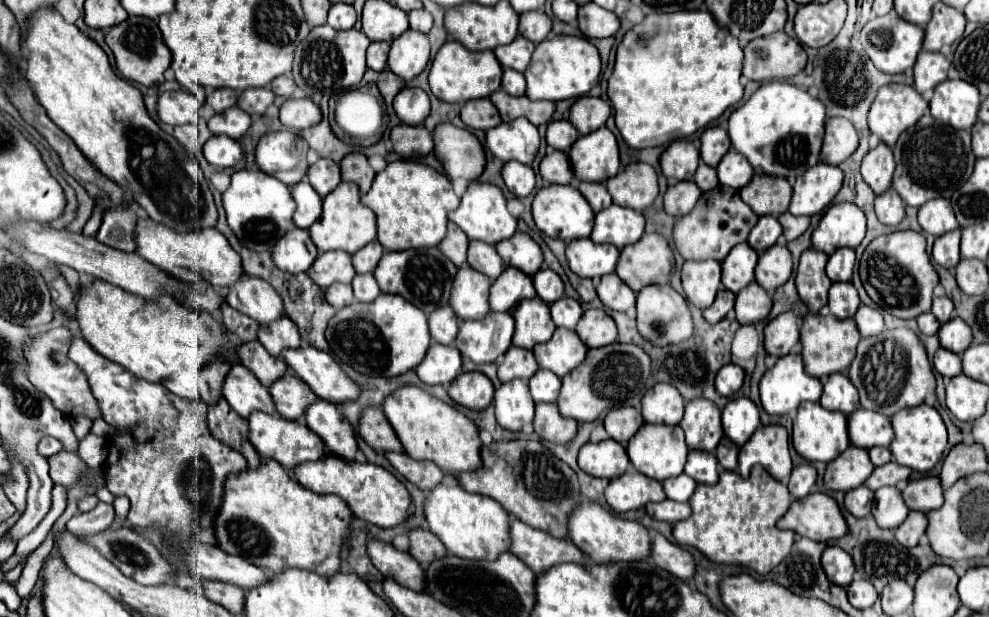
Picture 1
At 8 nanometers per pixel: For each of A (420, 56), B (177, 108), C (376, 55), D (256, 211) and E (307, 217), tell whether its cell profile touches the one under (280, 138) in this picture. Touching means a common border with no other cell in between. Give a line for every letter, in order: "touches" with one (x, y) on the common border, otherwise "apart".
A: apart
B: apart
C: apart
D: touches (274, 176)
E: touches (298, 182)

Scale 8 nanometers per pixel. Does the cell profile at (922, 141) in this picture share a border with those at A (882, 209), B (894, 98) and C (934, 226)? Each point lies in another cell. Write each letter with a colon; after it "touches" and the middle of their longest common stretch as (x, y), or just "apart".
A: touches (899, 196)
B: touches (908, 128)
C: touches (935, 198)

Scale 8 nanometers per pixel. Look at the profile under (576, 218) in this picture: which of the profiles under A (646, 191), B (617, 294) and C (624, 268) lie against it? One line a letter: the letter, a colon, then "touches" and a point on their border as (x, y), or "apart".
A: apart
B: apart
C: apart

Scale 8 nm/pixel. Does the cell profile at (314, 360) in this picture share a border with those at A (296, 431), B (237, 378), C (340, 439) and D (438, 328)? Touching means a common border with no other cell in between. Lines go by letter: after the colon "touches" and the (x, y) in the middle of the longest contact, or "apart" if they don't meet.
A: apart
B: apart
C: touches (328, 400)
D: apart

